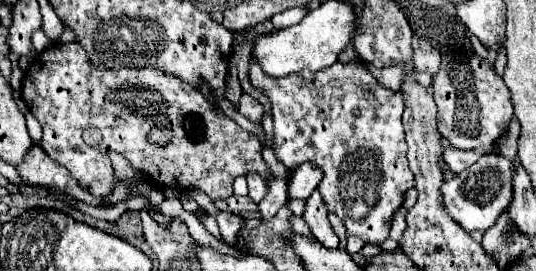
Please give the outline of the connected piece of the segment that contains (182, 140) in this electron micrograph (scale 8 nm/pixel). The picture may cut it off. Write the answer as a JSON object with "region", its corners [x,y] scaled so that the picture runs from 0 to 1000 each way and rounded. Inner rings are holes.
{"region":[[[95,162],[76,199],[62,214],[54,236],[47,280],[43,280],[43,325],[39,325],[43,369],[50,376],[58,421],[73,443],[80,472],[76,546],[114,613],[121,613],[132,649],[147,672],[155,701],[181,731],[196,731],[203,708],[211,708],[218,657],[211,605],[203,590],[207,561],[226,568],[244,620],[263,635],[267,664],[293,701],[308,708],[312,694],[334,694],[334,701],[379,701],[397,745],[412,731],[427,731],[435,716],[435,664],[442,649],[461,642],[483,642],[491,664],[513,664],[513,649],[502,635],[494,590],[487,583],[487,524],[476,494],[457,487],[446,458],[438,458],[431,435],[401,406],[379,347],[371,347],[368,325],[356,310],[330,295],[323,273],[308,273],[297,251],[177,251],[166,221],[162,192],[144,162]],[[285,465],[319,465],[323,509],[312,539],[293,539],[278,524],[274,494]]]}

